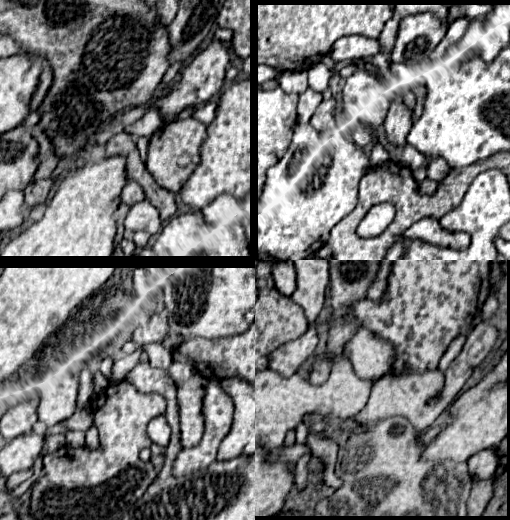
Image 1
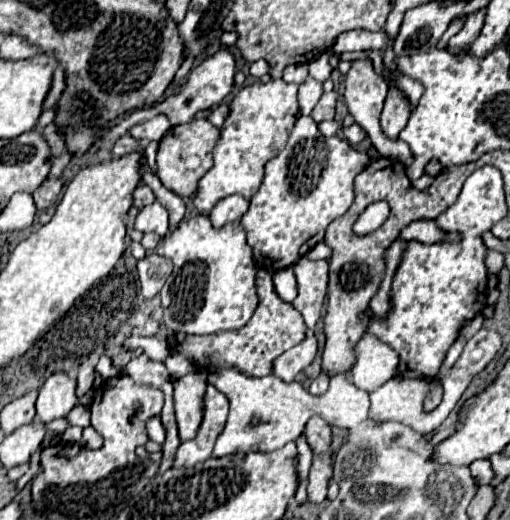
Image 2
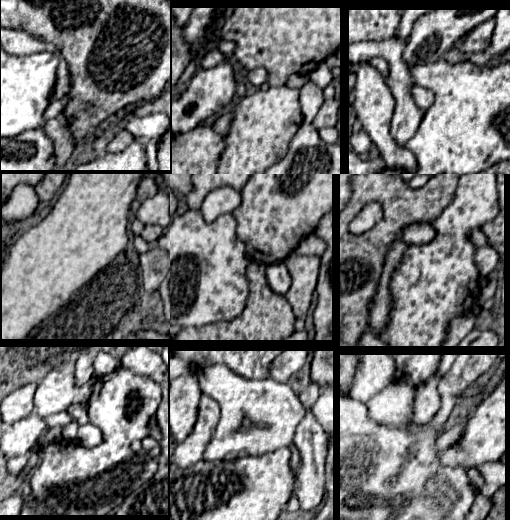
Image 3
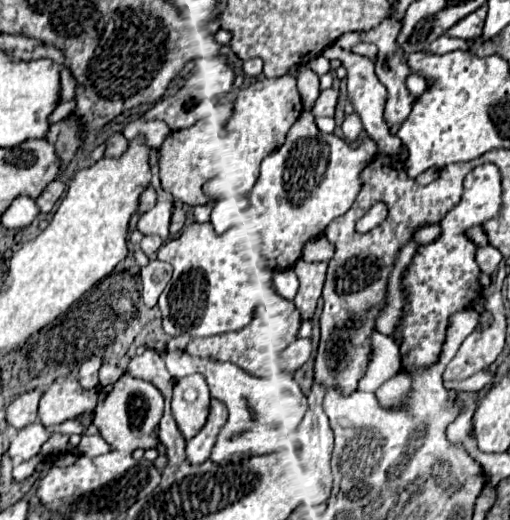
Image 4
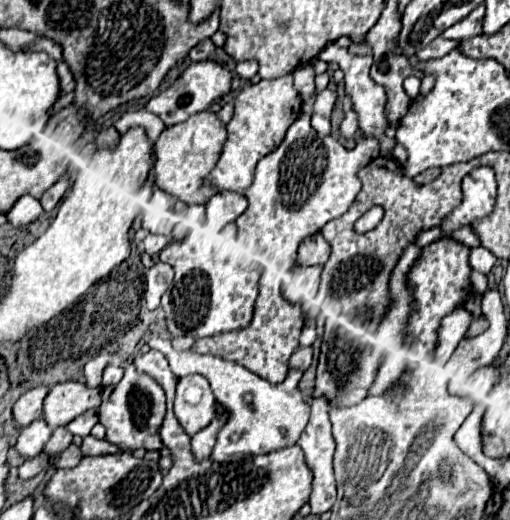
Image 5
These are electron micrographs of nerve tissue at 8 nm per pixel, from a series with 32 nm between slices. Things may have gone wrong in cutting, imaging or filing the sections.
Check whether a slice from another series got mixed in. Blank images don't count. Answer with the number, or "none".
none

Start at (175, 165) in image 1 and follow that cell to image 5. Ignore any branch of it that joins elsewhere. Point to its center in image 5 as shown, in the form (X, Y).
(185, 154)

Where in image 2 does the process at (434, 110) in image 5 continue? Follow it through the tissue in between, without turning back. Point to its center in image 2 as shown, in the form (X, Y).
(470, 107)

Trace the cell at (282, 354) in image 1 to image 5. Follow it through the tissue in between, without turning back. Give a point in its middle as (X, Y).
(303, 358)

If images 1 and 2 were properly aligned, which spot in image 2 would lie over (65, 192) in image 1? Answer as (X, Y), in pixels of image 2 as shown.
(74, 194)

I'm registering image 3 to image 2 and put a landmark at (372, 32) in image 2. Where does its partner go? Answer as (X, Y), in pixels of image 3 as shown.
(380, 42)

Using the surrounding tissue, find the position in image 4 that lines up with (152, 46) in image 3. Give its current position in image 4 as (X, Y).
(153, 53)

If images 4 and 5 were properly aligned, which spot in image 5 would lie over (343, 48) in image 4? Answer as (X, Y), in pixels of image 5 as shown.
(340, 49)

